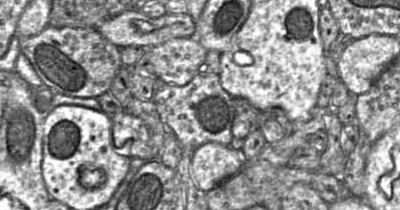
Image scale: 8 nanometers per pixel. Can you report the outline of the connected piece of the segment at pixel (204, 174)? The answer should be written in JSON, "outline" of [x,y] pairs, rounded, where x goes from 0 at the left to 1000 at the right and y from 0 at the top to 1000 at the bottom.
{"outline":[[[523,676],[480,729],[475,810],[493,890],[518,914],[588,833],[613,781],[605,719]]]}

